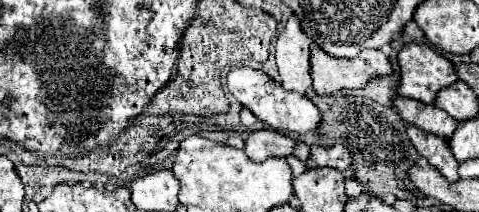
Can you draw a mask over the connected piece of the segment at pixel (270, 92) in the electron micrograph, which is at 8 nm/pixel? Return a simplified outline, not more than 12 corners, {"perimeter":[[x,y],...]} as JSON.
{"perimeter":[[233,68],[231,94],[275,130],[319,126],[313,102],[289,100],[263,70]]}

